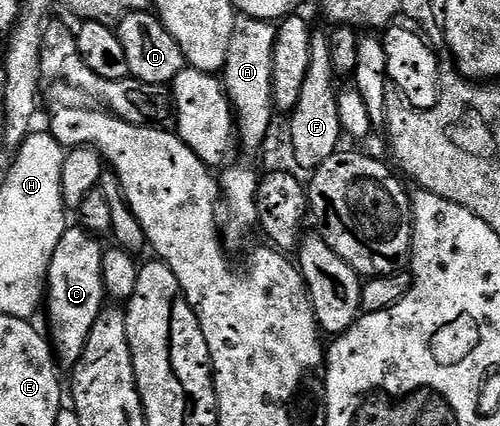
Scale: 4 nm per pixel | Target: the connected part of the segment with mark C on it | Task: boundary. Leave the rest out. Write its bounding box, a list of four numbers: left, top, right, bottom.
[45,226,105,369]

